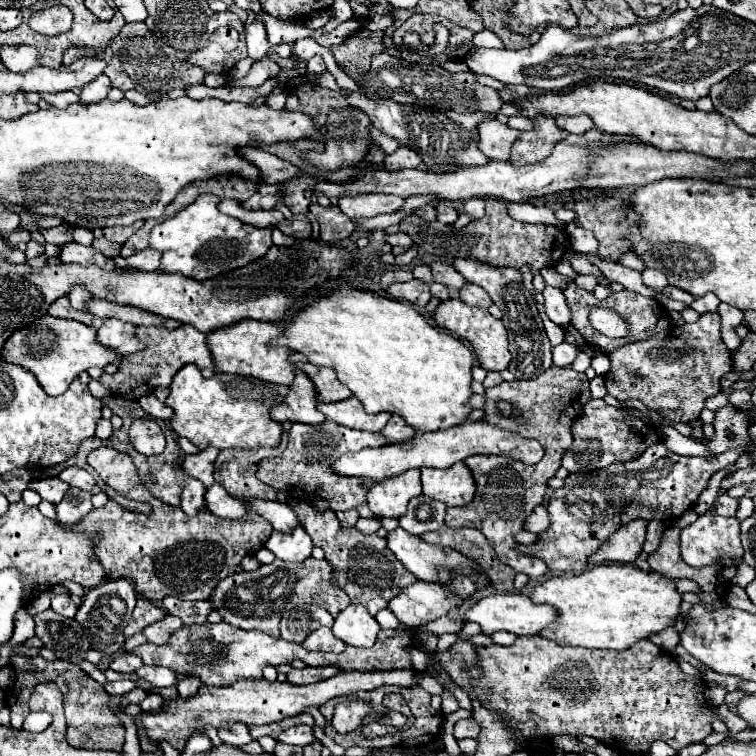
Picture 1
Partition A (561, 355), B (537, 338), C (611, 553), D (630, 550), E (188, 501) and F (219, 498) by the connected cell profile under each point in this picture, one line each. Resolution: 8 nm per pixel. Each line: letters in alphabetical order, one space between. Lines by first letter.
A
B
C D
E
F

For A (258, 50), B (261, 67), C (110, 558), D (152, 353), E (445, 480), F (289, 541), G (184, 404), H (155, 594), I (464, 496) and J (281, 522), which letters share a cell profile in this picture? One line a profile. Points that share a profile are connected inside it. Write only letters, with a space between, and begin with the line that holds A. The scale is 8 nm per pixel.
A
B
C H
D
E I
F
G
J

